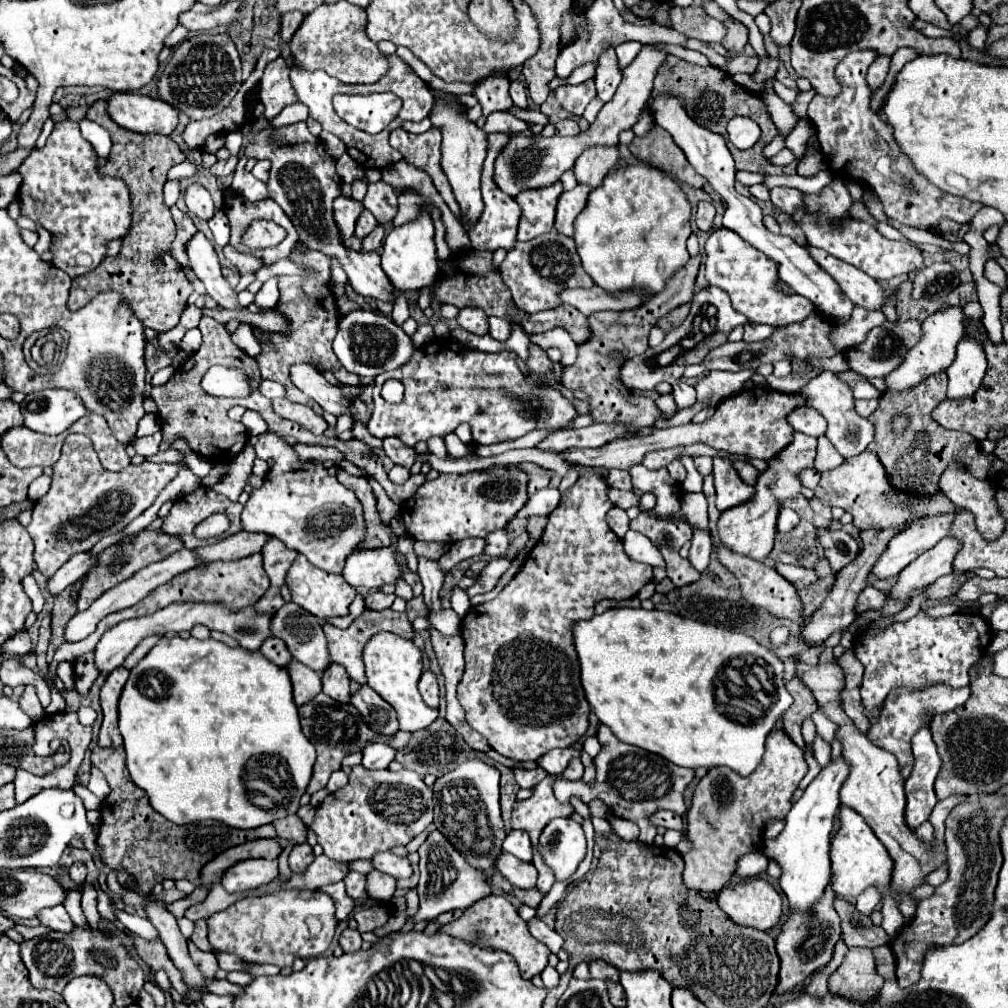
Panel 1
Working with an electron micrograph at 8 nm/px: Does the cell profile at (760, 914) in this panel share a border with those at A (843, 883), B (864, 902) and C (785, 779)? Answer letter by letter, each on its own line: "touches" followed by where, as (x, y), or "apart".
A: apart
B: apart
C: touches (721, 888)

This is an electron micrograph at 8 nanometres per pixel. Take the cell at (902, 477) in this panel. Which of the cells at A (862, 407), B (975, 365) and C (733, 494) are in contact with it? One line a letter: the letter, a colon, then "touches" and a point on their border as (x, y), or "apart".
A: touches (877, 407)
B: touches (946, 385)
C: apart

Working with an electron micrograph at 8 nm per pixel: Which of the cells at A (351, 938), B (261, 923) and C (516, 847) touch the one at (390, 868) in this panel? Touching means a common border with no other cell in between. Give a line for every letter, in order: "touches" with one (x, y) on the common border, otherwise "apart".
A: apart
B: apart
C: apart

